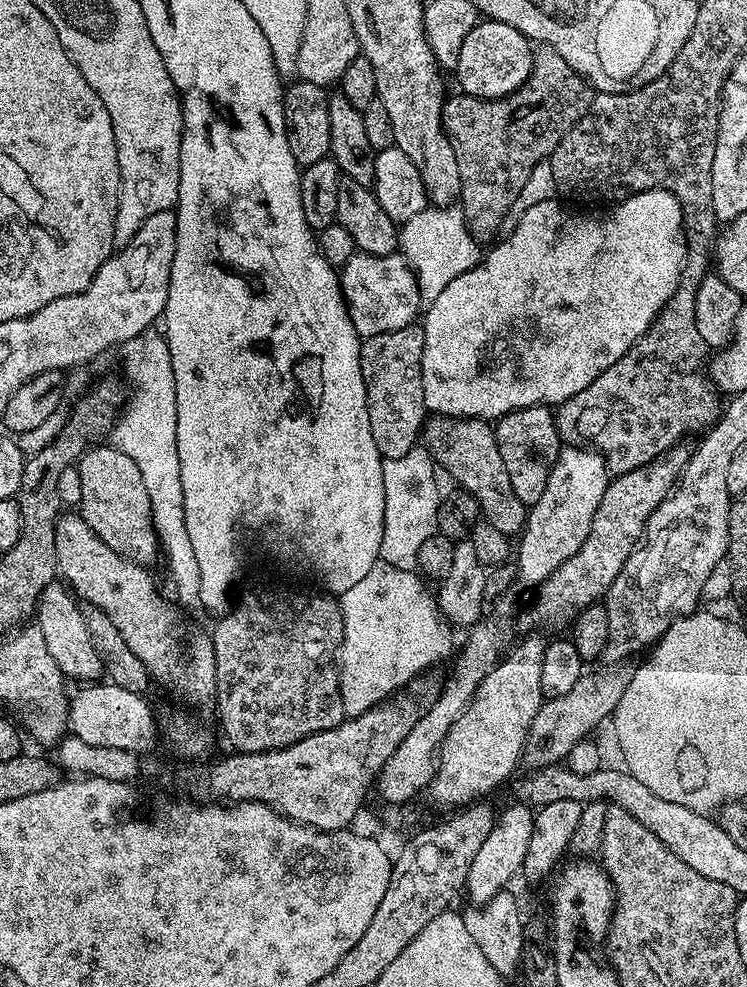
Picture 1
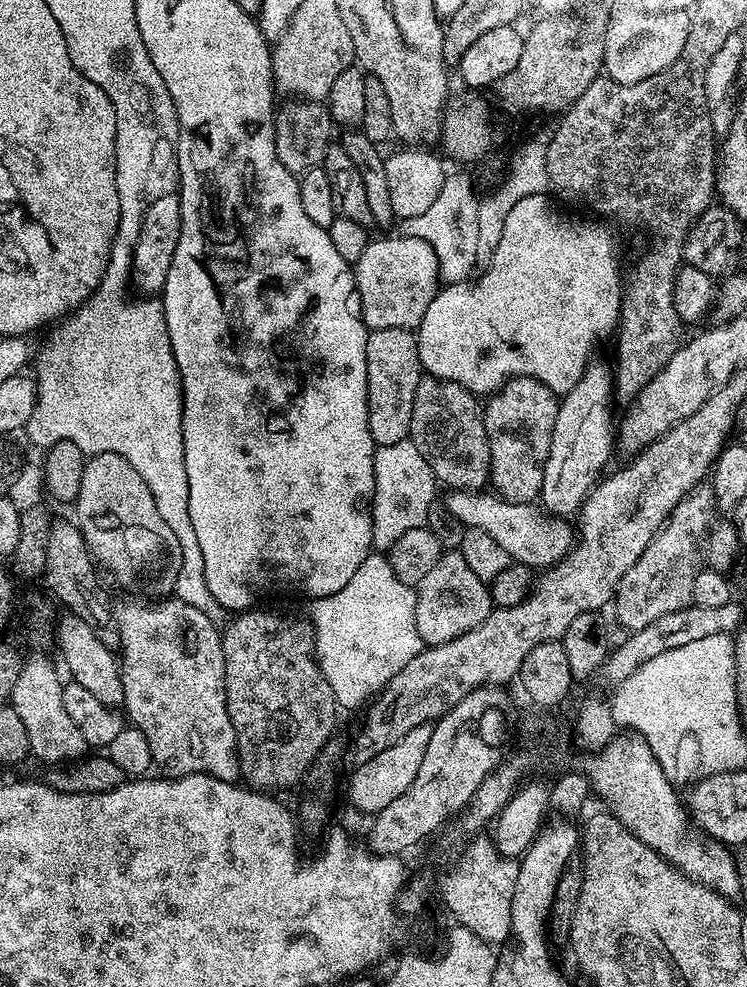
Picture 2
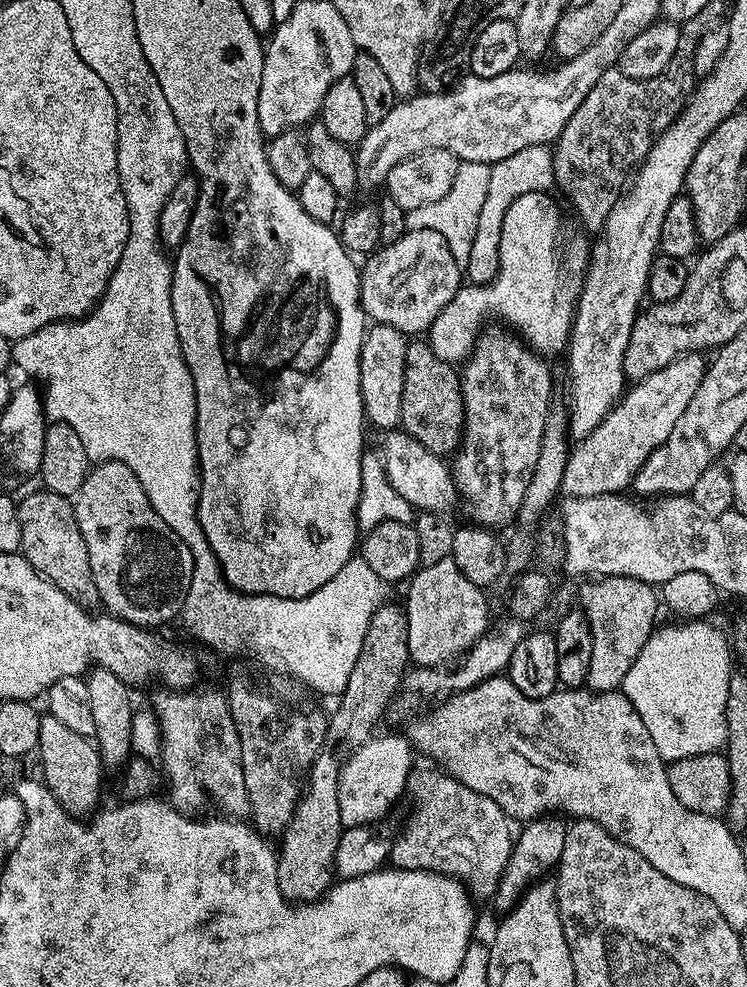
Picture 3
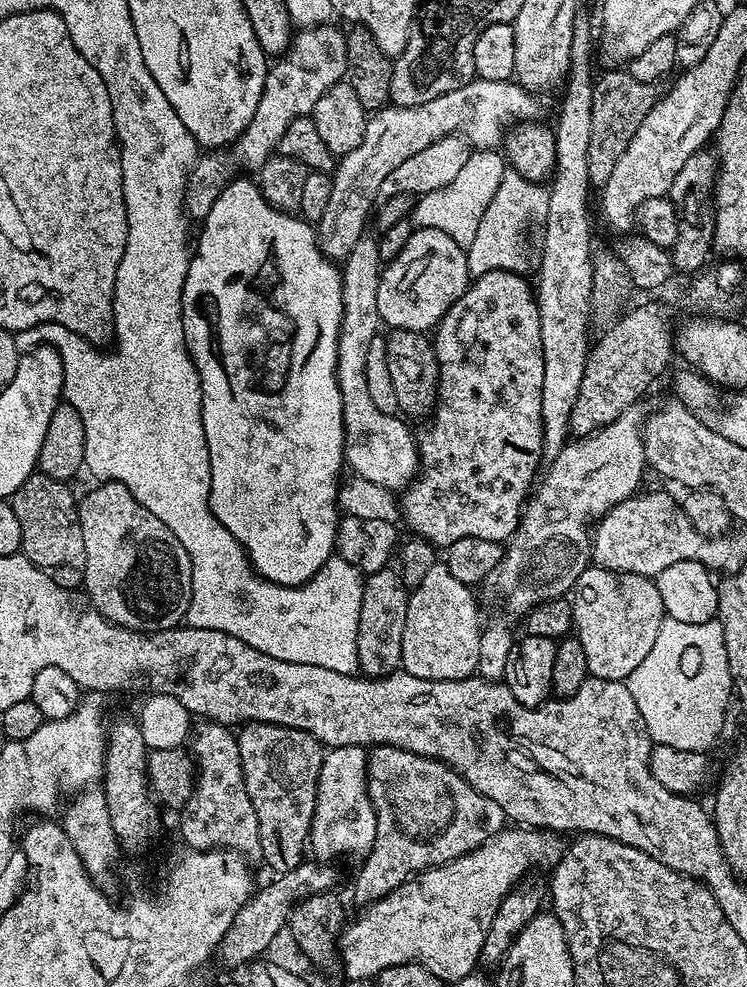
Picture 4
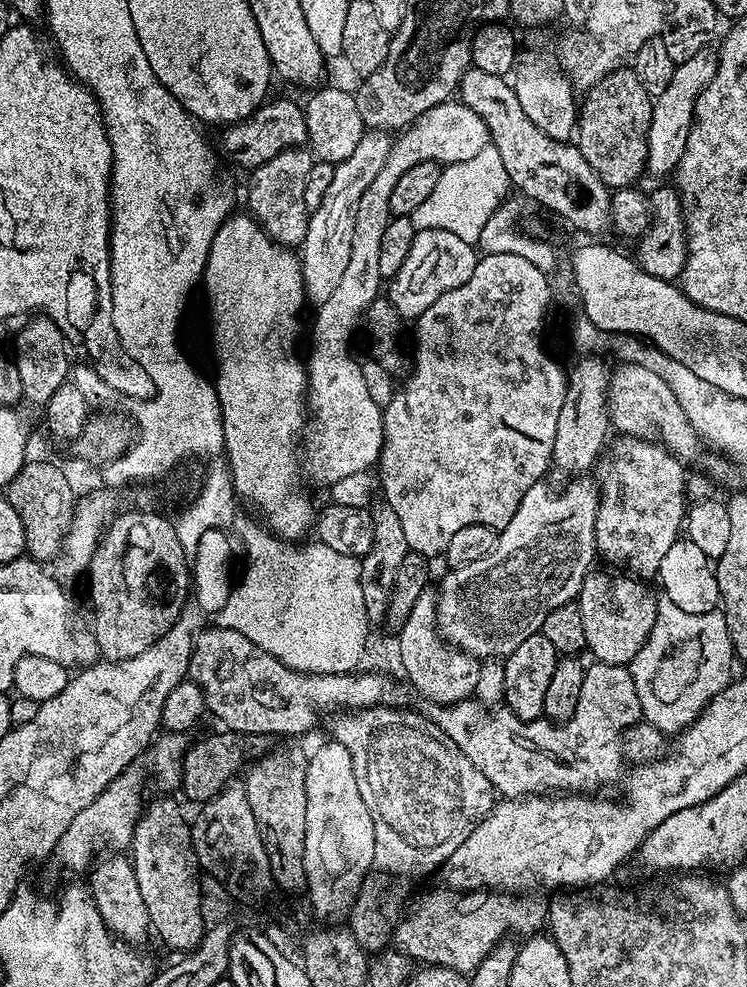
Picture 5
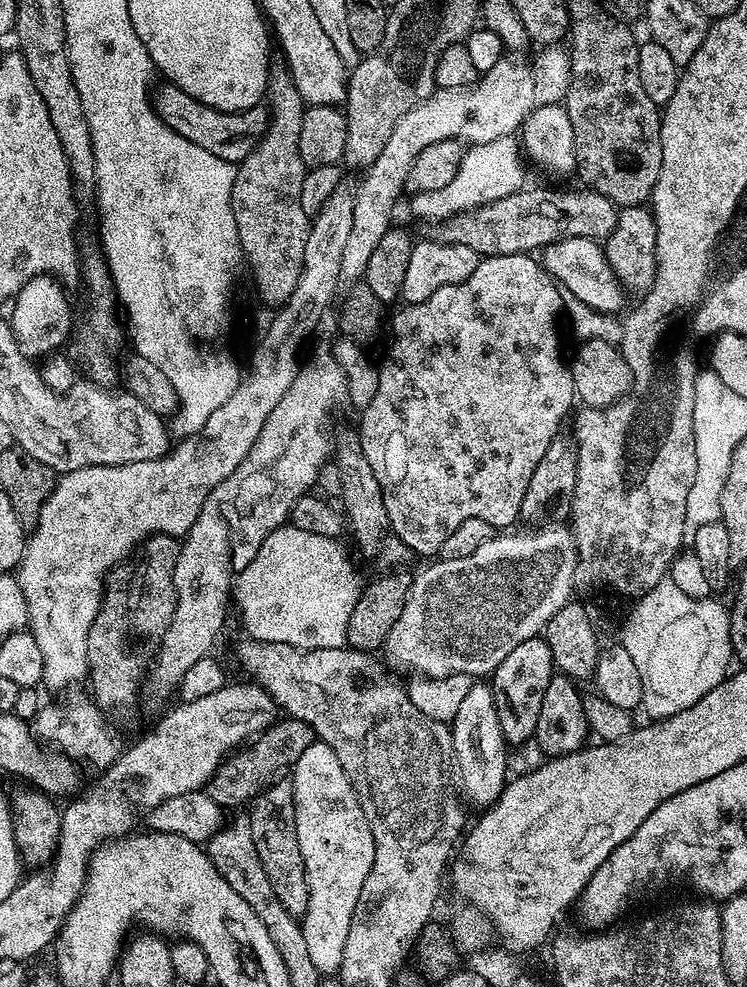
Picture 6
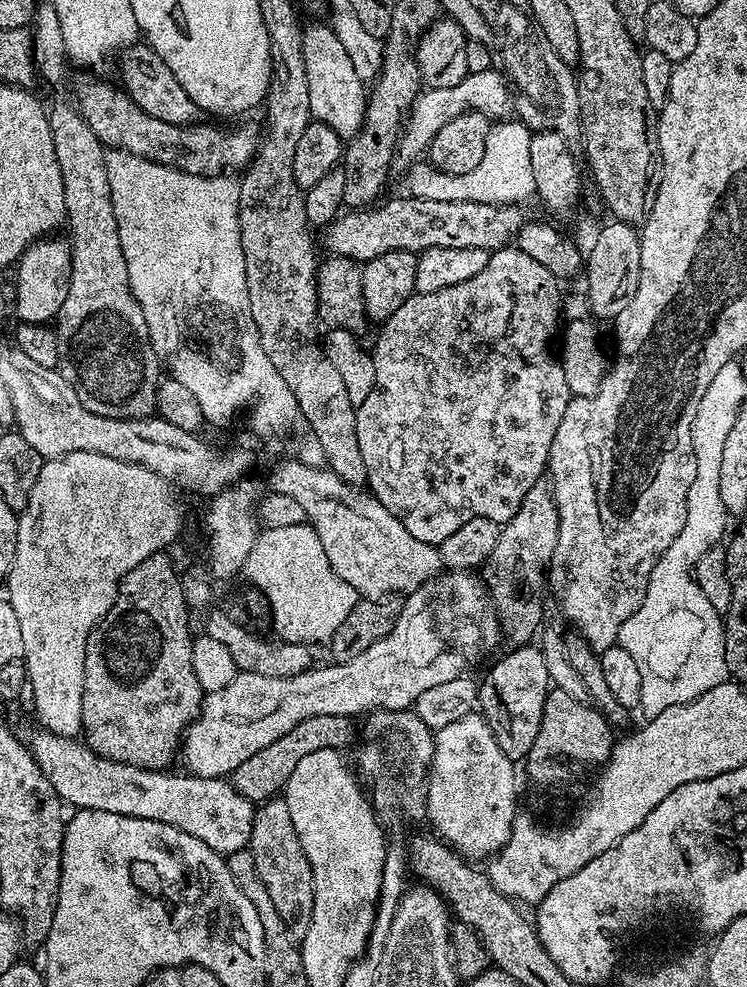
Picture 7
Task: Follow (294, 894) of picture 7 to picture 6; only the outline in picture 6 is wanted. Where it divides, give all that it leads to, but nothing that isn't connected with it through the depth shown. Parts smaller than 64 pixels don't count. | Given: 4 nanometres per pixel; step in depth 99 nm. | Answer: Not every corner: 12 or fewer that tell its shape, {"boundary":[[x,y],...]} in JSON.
{"boundary":[[287,779],[261,789],[247,813],[262,870],[286,910],[310,902]]}

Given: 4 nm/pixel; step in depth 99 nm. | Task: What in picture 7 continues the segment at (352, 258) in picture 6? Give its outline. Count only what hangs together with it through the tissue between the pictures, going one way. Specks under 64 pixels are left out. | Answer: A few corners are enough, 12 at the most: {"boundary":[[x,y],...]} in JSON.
{"boundary":[[495,70],[421,91],[398,137],[399,159],[425,153],[463,112],[509,115],[514,97]]}

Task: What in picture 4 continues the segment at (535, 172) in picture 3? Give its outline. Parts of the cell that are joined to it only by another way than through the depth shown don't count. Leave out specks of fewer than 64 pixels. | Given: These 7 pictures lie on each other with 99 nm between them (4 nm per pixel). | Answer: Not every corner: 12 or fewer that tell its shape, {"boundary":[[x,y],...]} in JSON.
{"boundary":[[511,170],[466,250],[469,277],[523,269],[549,189]]}

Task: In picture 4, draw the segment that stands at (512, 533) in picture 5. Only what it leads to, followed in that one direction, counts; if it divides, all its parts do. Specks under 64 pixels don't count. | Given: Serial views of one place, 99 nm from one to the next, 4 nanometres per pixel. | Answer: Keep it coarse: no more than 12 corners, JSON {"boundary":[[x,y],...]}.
{"boundary":[[646,412],[547,465],[494,573],[517,618],[567,597],[587,524],[637,494]]}

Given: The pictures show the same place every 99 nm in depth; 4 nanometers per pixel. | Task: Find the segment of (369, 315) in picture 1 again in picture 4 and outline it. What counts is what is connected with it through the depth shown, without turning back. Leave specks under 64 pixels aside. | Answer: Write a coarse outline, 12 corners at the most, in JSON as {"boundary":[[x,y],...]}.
{"boundary":[[416,228],[378,282],[389,329],[427,333],[462,298],[467,251]]}

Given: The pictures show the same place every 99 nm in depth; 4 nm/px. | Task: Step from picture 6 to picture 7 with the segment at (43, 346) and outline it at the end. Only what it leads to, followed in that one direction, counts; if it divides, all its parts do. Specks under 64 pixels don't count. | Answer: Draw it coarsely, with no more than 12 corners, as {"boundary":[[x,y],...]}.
{"boundary":[[67,239],[29,244],[15,265],[14,316],[51,325],[72,273]]}

